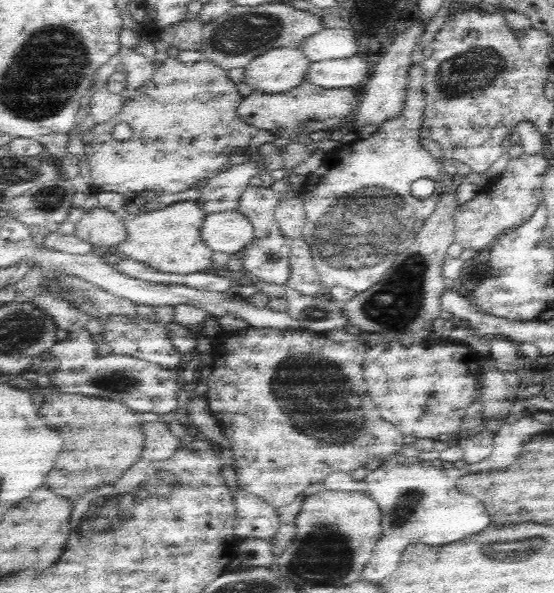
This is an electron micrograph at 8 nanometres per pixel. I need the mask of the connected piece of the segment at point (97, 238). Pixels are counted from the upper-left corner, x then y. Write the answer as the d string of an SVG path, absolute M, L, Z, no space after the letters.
M104 208L85 211L74 235L94 246L116 247L126 240L128 231L122 214Z

